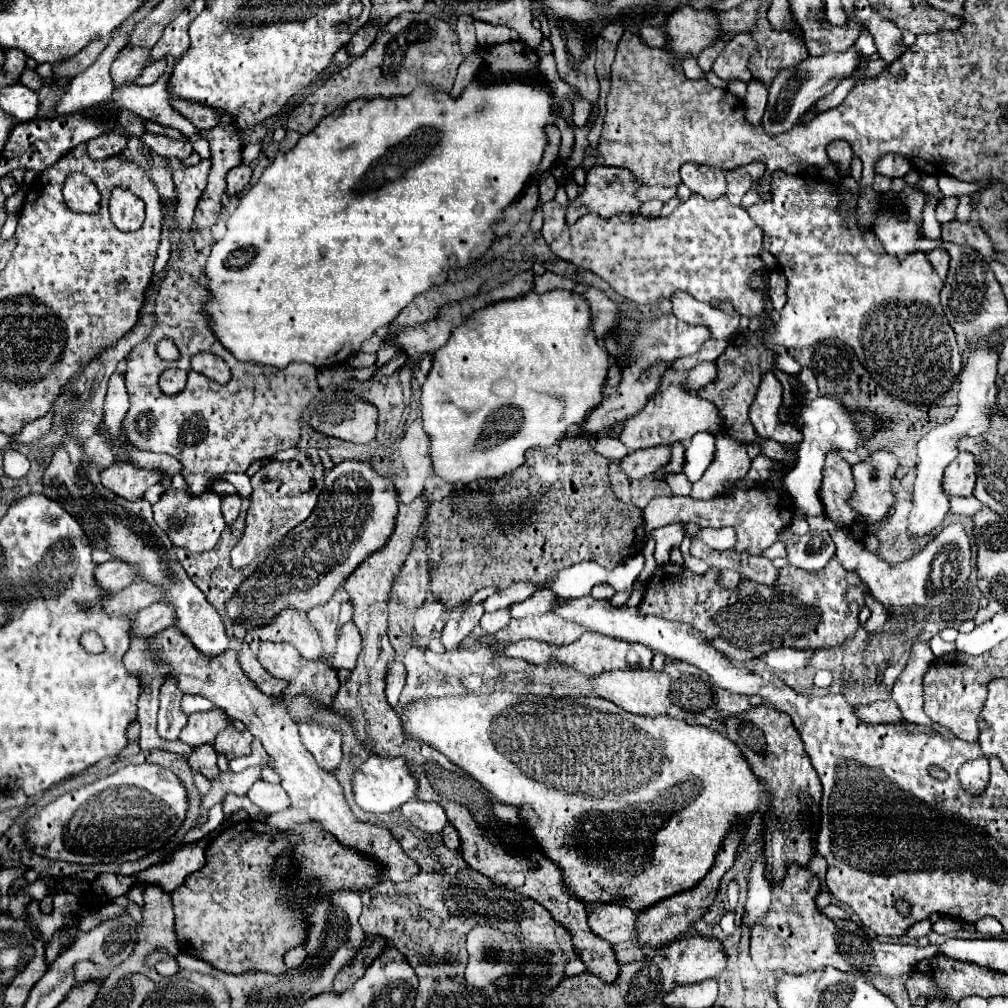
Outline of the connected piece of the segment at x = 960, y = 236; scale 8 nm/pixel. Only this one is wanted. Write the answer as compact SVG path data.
M971 204L973 212L967 222L959 222L954 219L948 223L941 224L941 238L945 242L958 245L967 245L973 250L979 250L983 258L992 257L995 251L992 248L988 234L979 226L979 216L975 212L975 206Z

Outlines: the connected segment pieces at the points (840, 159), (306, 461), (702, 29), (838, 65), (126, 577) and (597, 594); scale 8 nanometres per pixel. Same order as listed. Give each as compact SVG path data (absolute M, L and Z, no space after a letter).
M835 140L827 146L827 156L829 160L839 168L841 174L847 174L849 172L849 164L851 164L851 156L853 156L853 150L851 146L845 142L845 140Z
M317 448L299 450L297 456L289 462L271 462L263 466L257 474L251 476L253 494L251 504L245 516L245 530L239 544L231 550L233 566L251 564L261 550L267 550L297 524L309 518L313 508L317 506L317 498L323 490L323 464L317 454Z
M683 6L675 14L669 16L665 30L667 30L667 50L673 50L679 58L683 58L685 52L691 52L697 56L703 48L707 48L711 42L715 42L721 34L717 28L717 16L709 10L695 12L689 6Z
M851 46L847 52L827 52L823 56L809 56L807 60L803 60L803 64L787 68L787 72L779 72L779 76L775 76L769 86L767 112L761 120L763 128L769 134L781 134L791 130L799 122L799 116L805 114L819 98L831 94L841 80L853 76L853 72L859 68L861 58L863 54L855 46Z
M109 560L97 568L95 578L101 588L107 588L109 592L113 588L113 592L119 592L137 578L137 570L123 560Z
M597 584L591 590L591 595L598 600L611 598L616 591L609 584Z

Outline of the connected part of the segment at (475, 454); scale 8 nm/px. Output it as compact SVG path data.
M551 290L547 294L529 292L527 296L521 296L515 300L503 300L503 302L497 302L497 304L491 304L487 308L473 312L467 322L463 322L459 328L453 330L449 342L433 354L433 368L427 374L427 382L421 388L421 420L423 420L423 430L427 432L427 436L431 440L429 456L431 456L435 474L453 486L467 486L481 478L495 480L495 478L501 478L501 476L517 470L525 462L525 452L529 448L537 448L537 446L547 448L547 446L557 444L569 432L569 426L581 424L585 420L585 416L589 414L589 410L593 410L595 406L601 404L601 400L603 400L601 388L605 384L607 368L609 368L609 356L597 344L597 338L591 330L589 304L585 302L585 298L581 294L573 294L567 290Z

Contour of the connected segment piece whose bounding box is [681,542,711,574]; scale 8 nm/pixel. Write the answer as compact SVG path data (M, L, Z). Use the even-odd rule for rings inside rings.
M683 542L681 552L683 552L683 558L685 558L685 566L687 566L691 572L695 572L695 574L703 574L703 572L709 572L709 570L711 570L711 566L707 566L703 560L693 558L693 556L689 554L689 550L687 550L687 542Z

